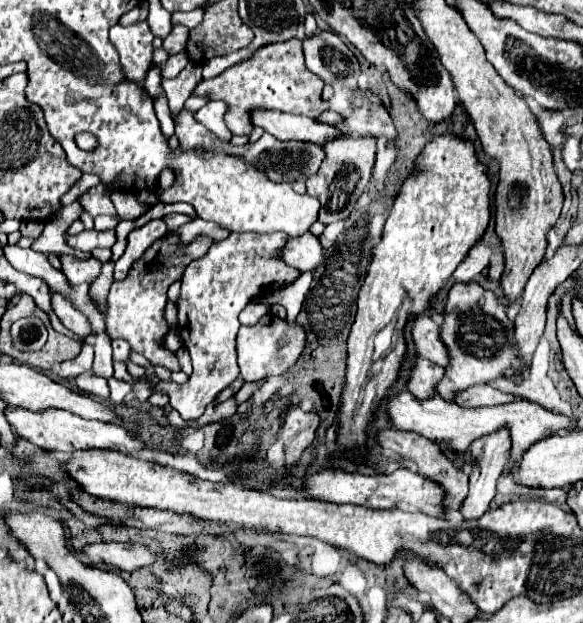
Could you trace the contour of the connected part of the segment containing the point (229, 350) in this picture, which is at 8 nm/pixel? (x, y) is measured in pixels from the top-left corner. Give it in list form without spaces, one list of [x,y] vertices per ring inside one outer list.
[[[232,232],[226,240],[214,242],[202,258],[196,258],[186,266],[176,306],[178,312],[186,312],[188,318],[188,324],[184,326],[184,346],[192,356],[194,372],[186,384],[162,382],[162,390],[156,390],[168,392],[170,406],[176,408],[184,420],[200,418],[206,406],[240,376],[236,364],[236,332],[240,328],[238,314],[250,298],[264,296],[266,290],[270,294],[292,284],[300,276],[300,270],[288,266],[278,256],[286,240],[286,234]]]

